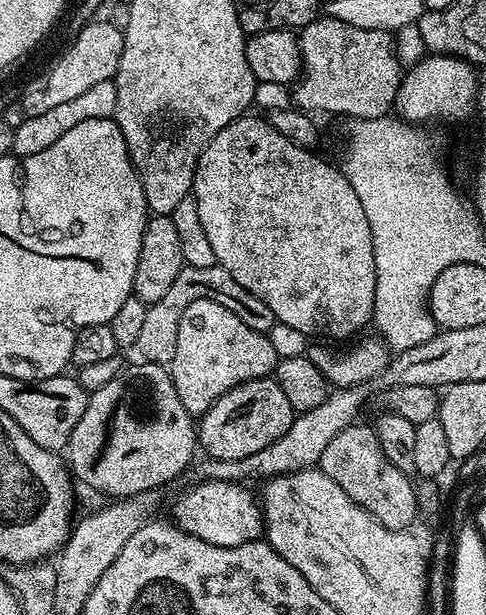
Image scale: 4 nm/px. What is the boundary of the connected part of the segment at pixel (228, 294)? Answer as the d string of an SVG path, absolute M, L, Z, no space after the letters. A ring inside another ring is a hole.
M218 265L210 268L185 266L182 272L178 272L178 280L170 284L166 296L162 296L162 300L149 305L146 317L144 317L144 326L140 329L135 344L135 349L140 350L139 357L143 361L167 367L174 360L174 348L178 340L178 320L182 320L182 312L186 312L186 308L190 308L194 300L214 300L222 304L222 308L230 308L230 312L234 312L234 316L238 316L242 324L250 324L254 332L268 334L271 326L277 325L276 317L274 312L270 312L270 307L262 304L258 296L246 292L246 288L242 288L242 284L238 284L238 280L234 280L234 276L226 272L226 268Z

